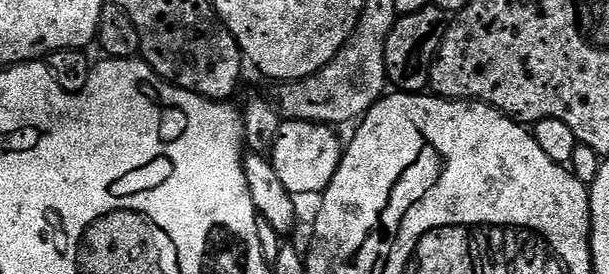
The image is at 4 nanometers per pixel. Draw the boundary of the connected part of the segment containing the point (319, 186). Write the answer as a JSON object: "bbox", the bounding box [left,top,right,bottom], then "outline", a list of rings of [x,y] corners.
{"bbox":[271,118,343,196],"outline":[[[301,118],[282,121],[275,136],[271,161],[276,175],[289,194],[320,196],[325,193],[331,180],[335,180],[343,153],[343,138],[341,142],[340,136],[333,130],[336,129],[324,122],[304,122]]]}

